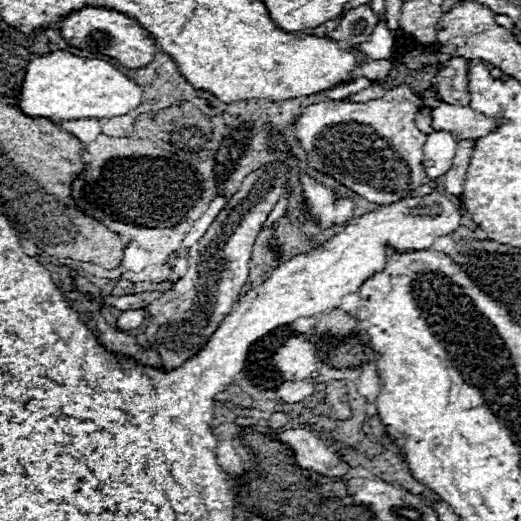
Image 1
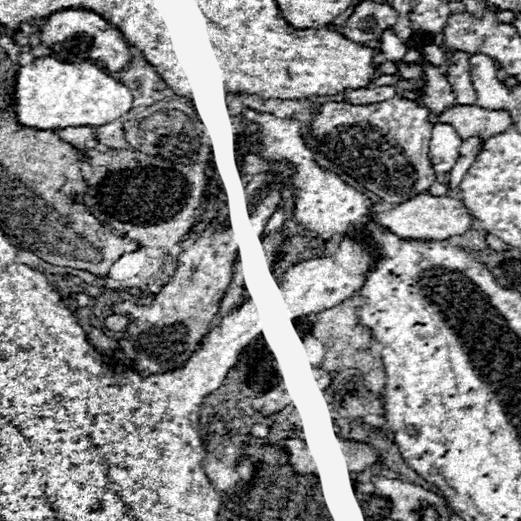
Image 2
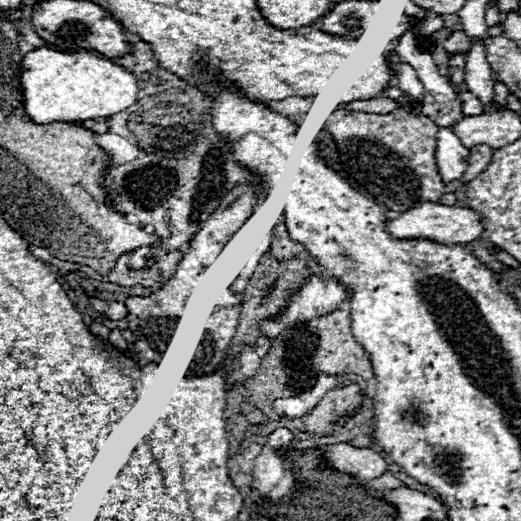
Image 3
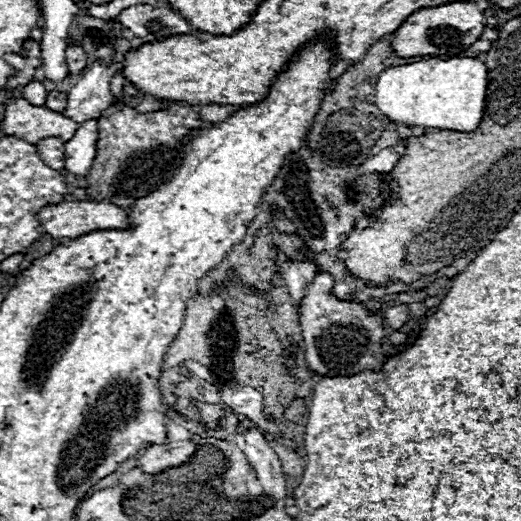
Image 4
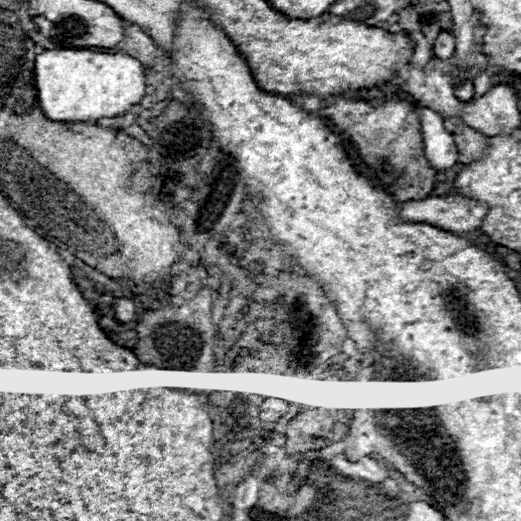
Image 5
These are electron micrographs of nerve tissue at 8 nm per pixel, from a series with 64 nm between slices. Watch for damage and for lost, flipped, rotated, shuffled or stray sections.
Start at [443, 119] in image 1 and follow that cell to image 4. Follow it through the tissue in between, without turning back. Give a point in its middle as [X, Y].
[33, 124]

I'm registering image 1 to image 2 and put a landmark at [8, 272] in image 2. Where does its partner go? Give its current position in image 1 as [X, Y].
[17, 269]

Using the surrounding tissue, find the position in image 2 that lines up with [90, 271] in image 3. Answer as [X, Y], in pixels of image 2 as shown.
[89, 280]

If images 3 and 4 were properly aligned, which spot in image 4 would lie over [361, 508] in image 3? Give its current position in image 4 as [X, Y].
[168, 503]

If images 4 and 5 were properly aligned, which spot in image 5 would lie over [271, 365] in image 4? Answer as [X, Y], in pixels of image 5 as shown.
[249, 357]

